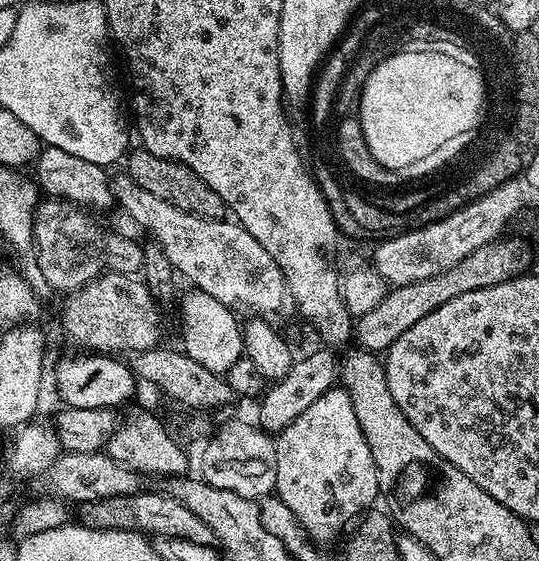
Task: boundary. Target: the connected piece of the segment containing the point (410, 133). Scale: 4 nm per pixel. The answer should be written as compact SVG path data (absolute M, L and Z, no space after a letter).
M442 50L407 51L394 51L374 66L359 97L363 138L367 138L371 154L375 154L375 162L385 168L388 164L409 164L409 160L417 160L417 156L433 152L433 148L437 148L441 140L461 138L465 128L477 121L477 104L481 104L481 84L477 84L477 76L473 76L469 68L461 68L458 60L447 60L447 54Z

